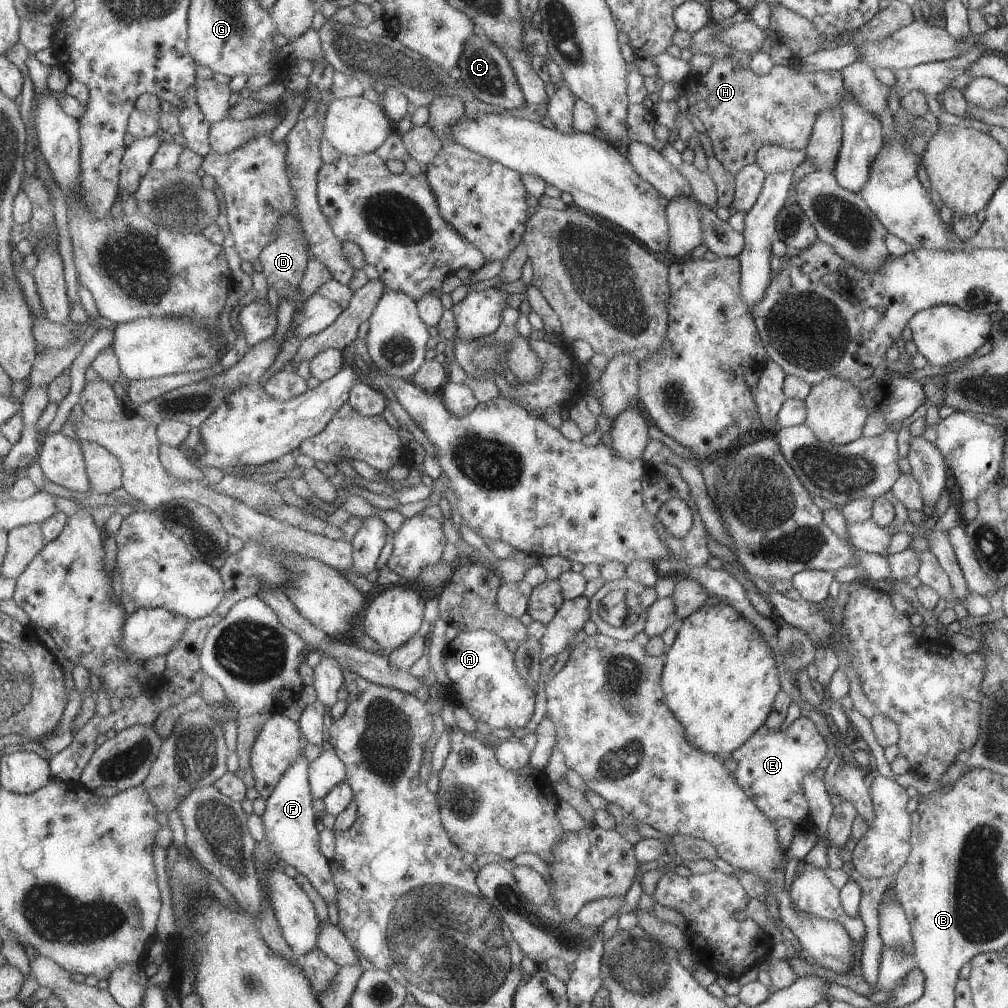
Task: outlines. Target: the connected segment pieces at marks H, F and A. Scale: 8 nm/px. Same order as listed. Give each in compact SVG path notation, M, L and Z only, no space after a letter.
M724 58L714 60L703 75L687 76L677 84L677 88L683 90L687 100L685 113L696 116L706 129L715 159L727 172L735 174L745 165L754 162L756 150L760 146L777 145L786 149L803 149L807 146L816 114L828 106L842 102L844 86L841 75L839 72L833 72L833 76L829 76L827 72L831 70L799 74L791 70L791 67L773 65L767 74L757 75L751 69L743 69L738 63Z
M303 750L299 760L284 774L280 784L268 798L268 805L263 814L266 841L283 864L289 864L304 874L331 904L331 900L338 902L338 886L334 881L332 863L320 849L320 832L317 830L320 816L314 807L315 798L309 778L310 766L311 762Z
M485 629L458 631L457 636L445 647L443 657L445 676L449 680L448 685L445 686L445 694L452 707L465 708L474 721L485 722L491 729L513 729L525 726L535 710L533 707L535 691L519 676L514 665L514 654L505 647L505 642L494 632Z

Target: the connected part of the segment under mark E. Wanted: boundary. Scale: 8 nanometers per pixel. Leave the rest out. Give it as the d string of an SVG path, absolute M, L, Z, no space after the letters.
M803 712L781 732L761 725L741 746L730 752L737 763L731 774L741 790L776 826L778 845L783 853L788 849L795 832L811 825L808 802L801 790L800 780L815 770L827 752L825 747L825 739Z

